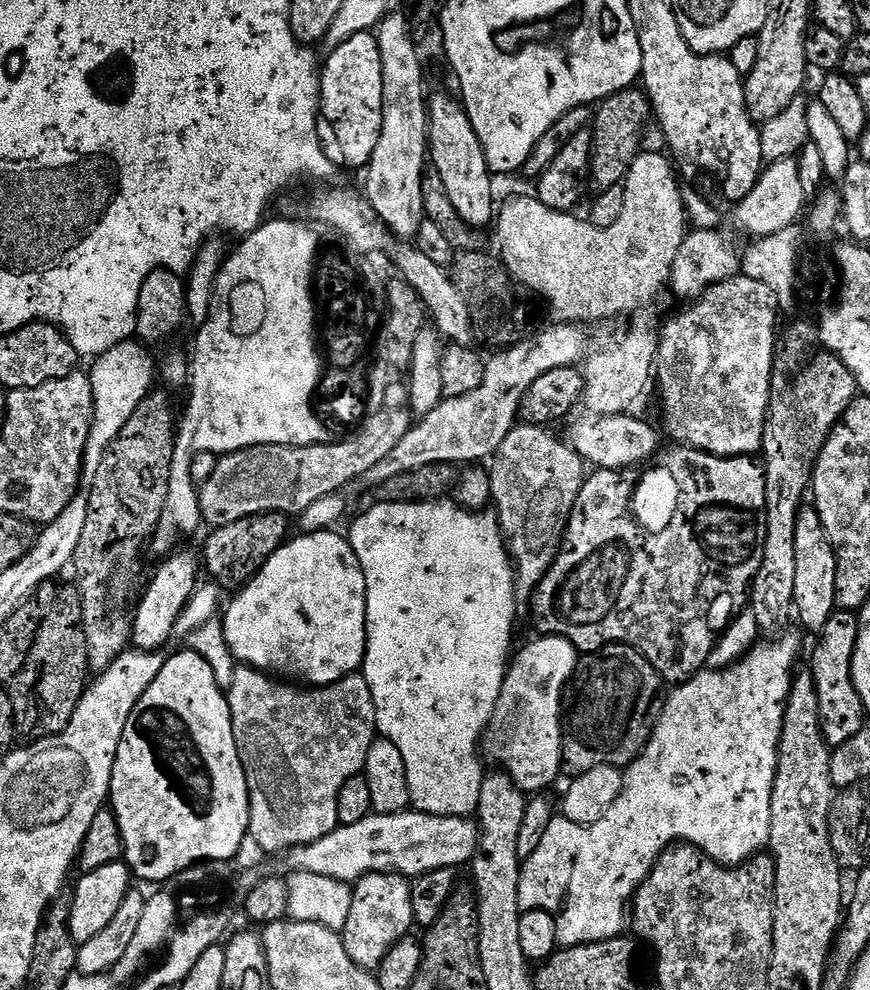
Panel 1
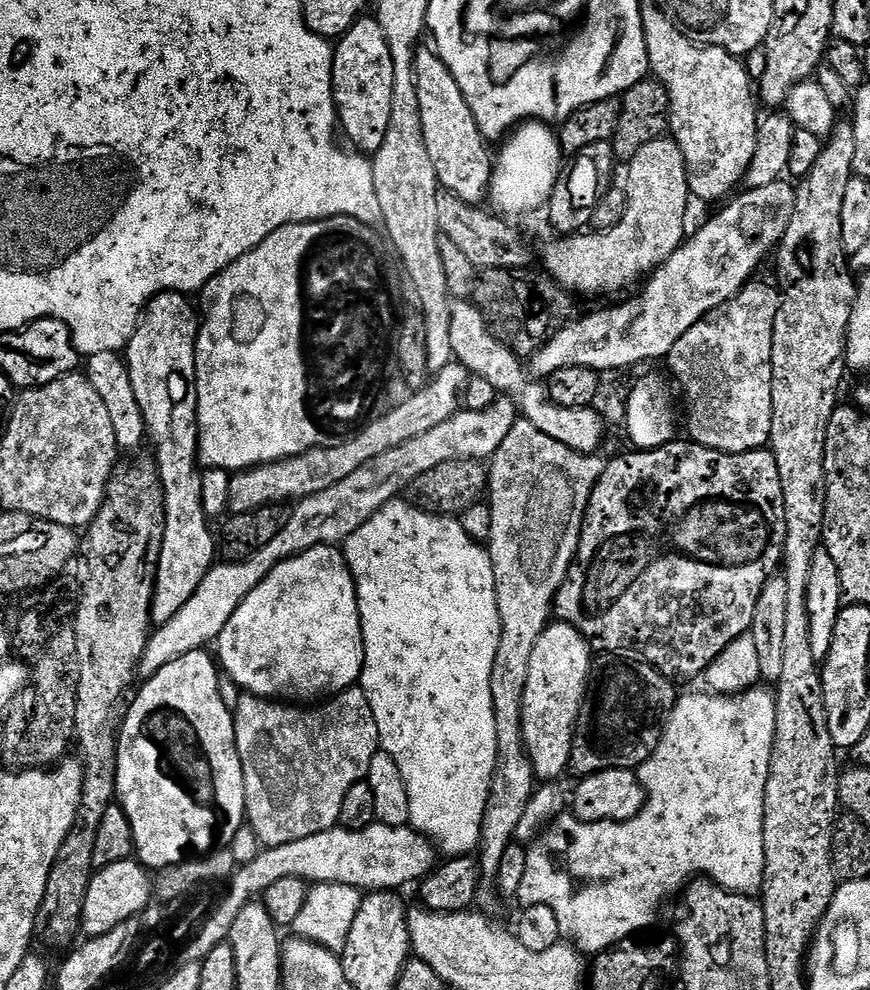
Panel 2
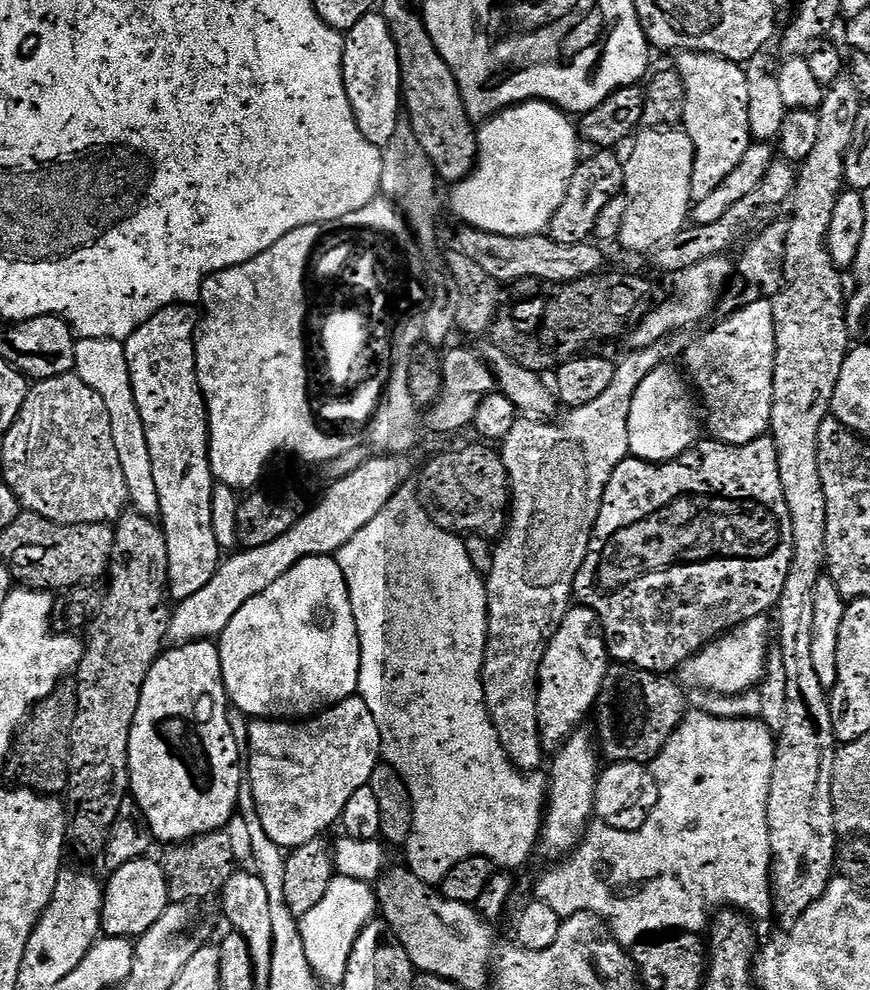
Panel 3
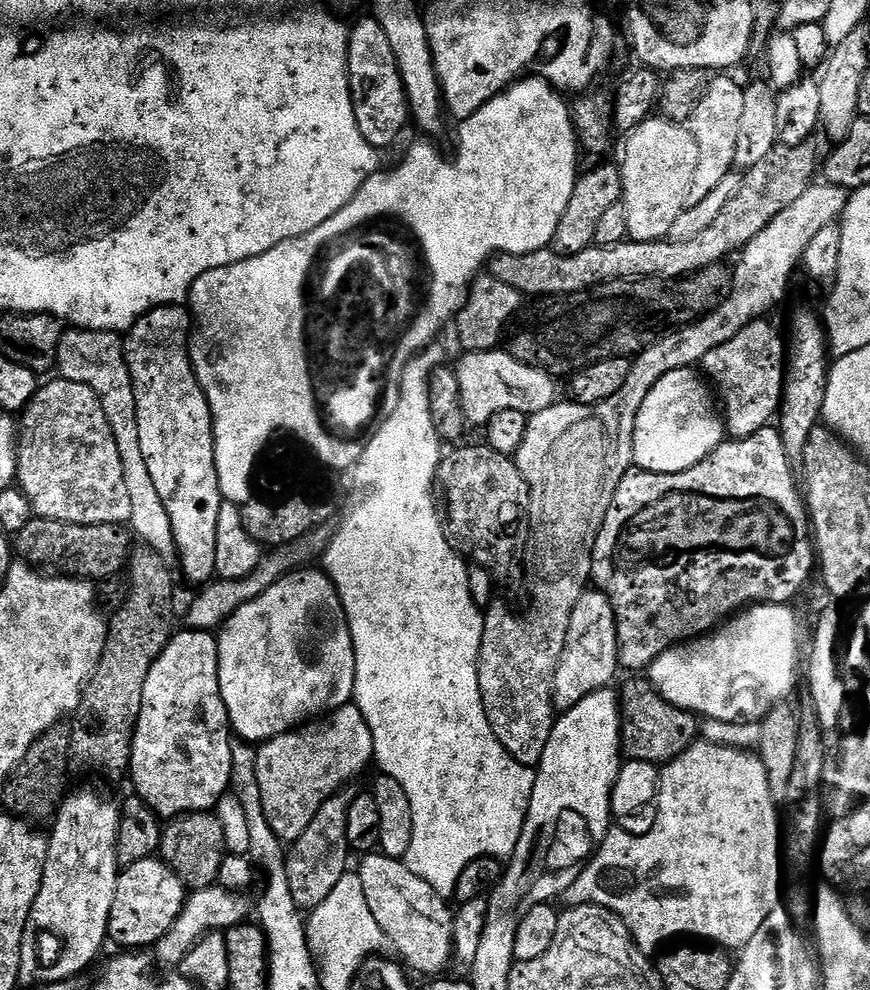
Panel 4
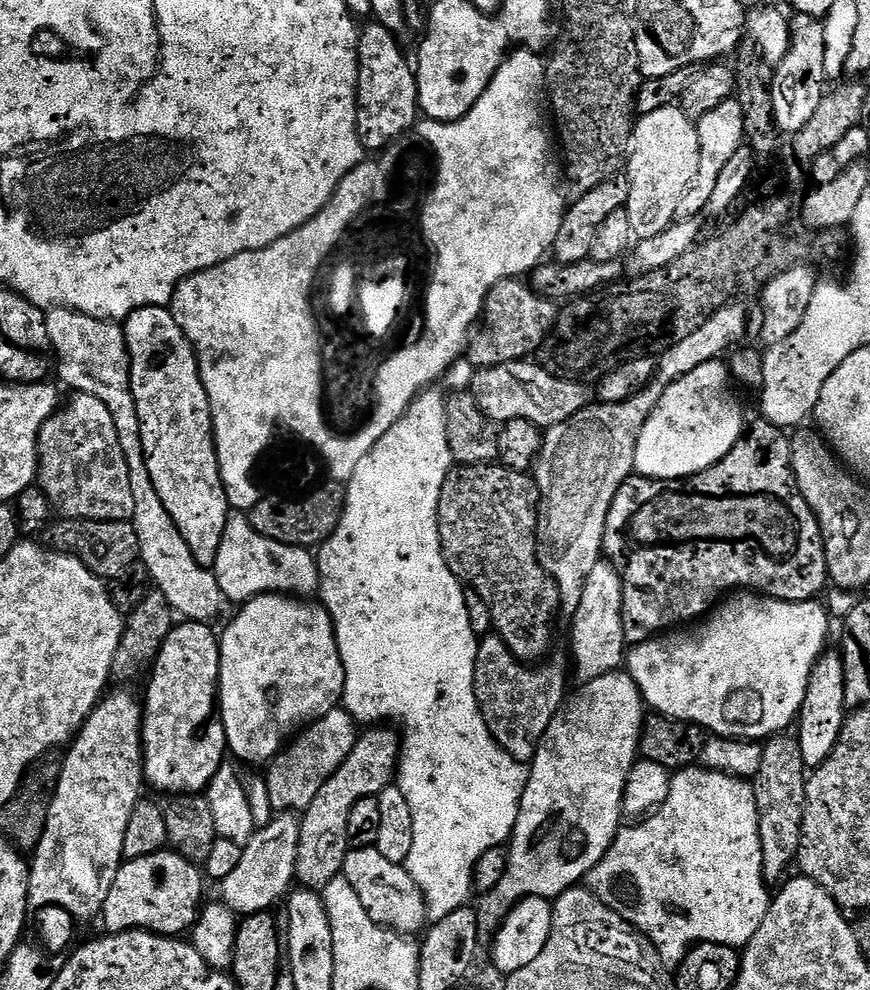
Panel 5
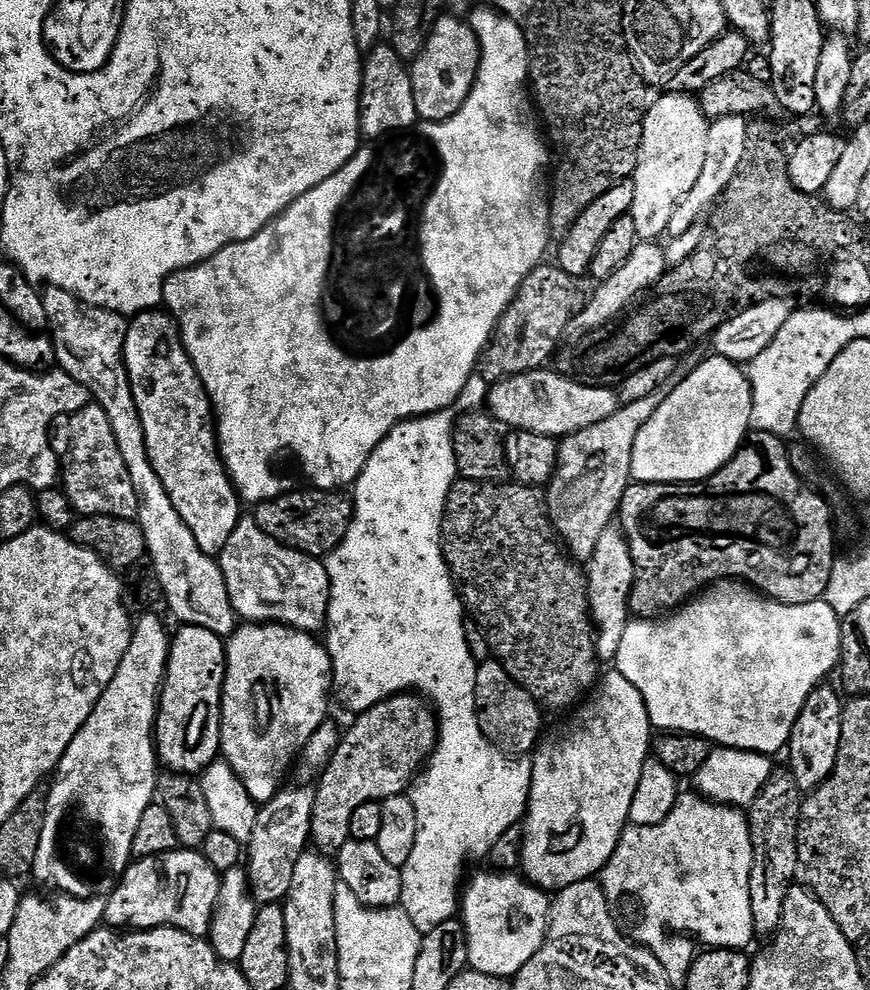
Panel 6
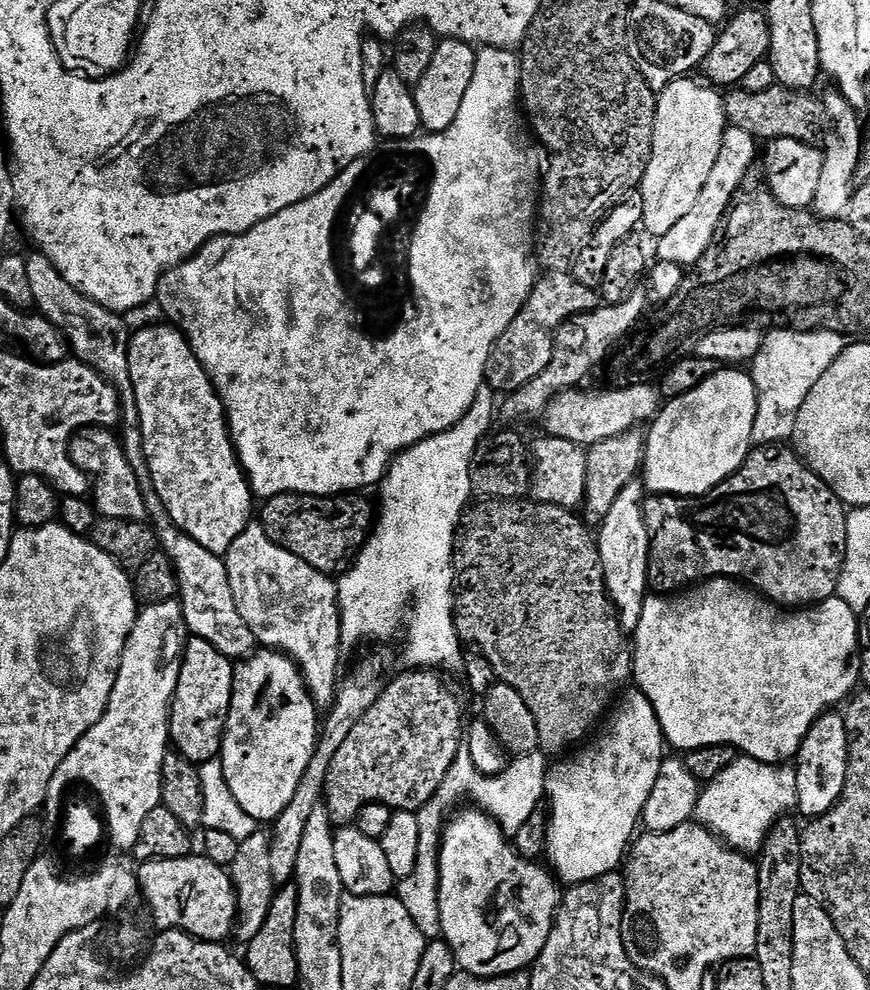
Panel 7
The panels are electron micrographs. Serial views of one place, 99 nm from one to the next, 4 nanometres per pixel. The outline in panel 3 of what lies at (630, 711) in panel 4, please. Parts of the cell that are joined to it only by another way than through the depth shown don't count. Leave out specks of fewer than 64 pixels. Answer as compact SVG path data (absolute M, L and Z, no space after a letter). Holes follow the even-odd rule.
M619 662L613 663L605 671L604 681L594 705L594 717L596 716L594 740L598 745L599 755L601 757L604 755L605 761L639 760L641 762L651 762L655 760L656 755L664 747L664 743L672 737L672 731L679 726L680 721L686 715L683 696L685 693L679 683L670 680L673 679L670 679L667 675L647 672L641 668L634 668L631 664L621 664Z

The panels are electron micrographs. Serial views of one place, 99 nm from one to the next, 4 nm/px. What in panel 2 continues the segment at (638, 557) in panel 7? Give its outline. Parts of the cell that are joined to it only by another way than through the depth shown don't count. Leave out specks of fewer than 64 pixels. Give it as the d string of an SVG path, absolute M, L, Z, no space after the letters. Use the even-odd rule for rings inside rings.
M549 623L530 654L530 674L522 698L522 734L532 768L541 781L559 781L559 776L569 771L572 736L593 667L594 653L588 641L569 624Z

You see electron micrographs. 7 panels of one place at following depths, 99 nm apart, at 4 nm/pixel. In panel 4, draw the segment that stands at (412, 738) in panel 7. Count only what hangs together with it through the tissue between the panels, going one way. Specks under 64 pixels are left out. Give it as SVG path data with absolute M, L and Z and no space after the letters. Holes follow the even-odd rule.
M341 790L322 802L310 826L302 830L299 838L291 841L286 852L286 878L290 882L290 894L294 896L297 909L311 910L326 902L330 890L334 890L334 886L338 886L338 882L349 871L350 849L346 838L346 822L353 797L352 792Z

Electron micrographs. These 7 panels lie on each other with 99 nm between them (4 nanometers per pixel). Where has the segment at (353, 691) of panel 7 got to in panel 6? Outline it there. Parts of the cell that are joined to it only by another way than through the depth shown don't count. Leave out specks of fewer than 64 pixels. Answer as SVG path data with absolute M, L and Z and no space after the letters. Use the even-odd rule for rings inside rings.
M309 785L299 786L281 789L270 803L258 810L254 835L246 846L246 871L252 896L262 906L272 906L286 898L298 860L311 841L316 792Z

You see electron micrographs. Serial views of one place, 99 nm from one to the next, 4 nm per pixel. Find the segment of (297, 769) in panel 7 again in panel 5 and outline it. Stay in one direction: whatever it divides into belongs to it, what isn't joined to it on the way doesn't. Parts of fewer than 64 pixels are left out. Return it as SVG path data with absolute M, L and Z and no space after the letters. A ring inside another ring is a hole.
M269 594L269 595L258 595L254 597L249 602L245 603L240 613L237 614L236 617L233 618L232 621L228 624L228 629L225 630L224 636L223 632L222 635L219 637L220 641L220 694L218 697L218 707L220 709L220 717L222 718L222 722L224 723L224 729L226 730L226 742L228 743L228 752L231 755L236 755L238 759L244 763L244 766L258 766L254 764L261 764L261 766L267 765L274 759L279 752L299 733L301 730L308 727L309 724L313 724L316 720L321 720L323 716L326 714L330 714L330 710L334 710L342 701L343 698L343 684L346 682L346 674L343 672L343 662L342 658L339 656L339 648L338 642L335 638L335 626L332 625L332 618L330 613L328 612L327 608L320 602L315 602L315 604L310 604L314 602L309 602L307 599L304 598L293 598L291 595L287 594Z

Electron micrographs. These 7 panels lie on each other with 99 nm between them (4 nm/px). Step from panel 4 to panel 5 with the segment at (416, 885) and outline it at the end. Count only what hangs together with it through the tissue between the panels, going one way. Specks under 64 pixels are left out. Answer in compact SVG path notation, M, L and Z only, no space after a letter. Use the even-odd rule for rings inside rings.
M375 847L351 849L344 857L342 875L346 878L346 882L350 882L350 886L354 886L354 894L358 894L366 914L370 914L370 918L374 918L376 924L401 934L425 931L428 914L424 896L405 865L382 858L382 854L378 854Z

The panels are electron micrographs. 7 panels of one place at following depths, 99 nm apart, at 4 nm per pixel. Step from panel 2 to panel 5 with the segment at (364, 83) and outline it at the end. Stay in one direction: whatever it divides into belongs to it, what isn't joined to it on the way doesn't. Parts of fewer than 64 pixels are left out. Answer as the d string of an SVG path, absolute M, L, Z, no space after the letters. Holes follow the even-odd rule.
M375 22L363 25L358 46L356 133L369 153L379 154L389 144L412 131L418 121L416 73L400 49L397 33Z

